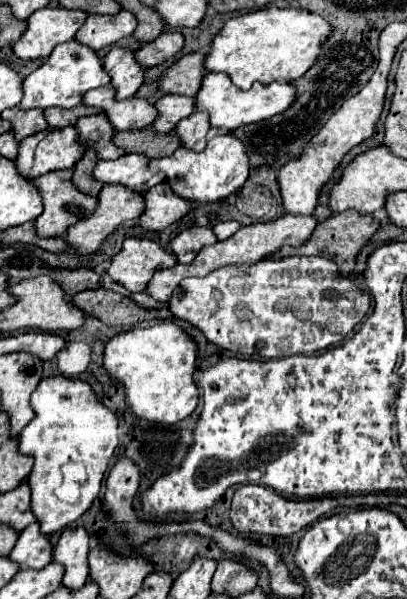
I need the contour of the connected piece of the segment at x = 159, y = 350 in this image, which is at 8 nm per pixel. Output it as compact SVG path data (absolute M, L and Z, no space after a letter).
M159 323L115 335L105 345L103 367L123 383L127 401L141 419L171 425L197 409L199 391L193 381L193 373L197 371L197 343L175 323Z

